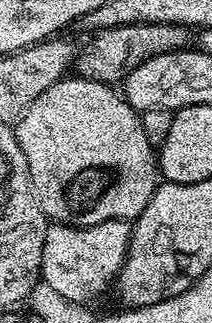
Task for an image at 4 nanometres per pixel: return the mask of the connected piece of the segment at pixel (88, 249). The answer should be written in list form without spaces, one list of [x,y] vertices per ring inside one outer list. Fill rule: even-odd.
[[[108,220],[86,228],[50,223],[43,238],[40,279],[71,302],[91,305],[92,300],[99,299],[108,288],[110,291],[124,266],[130,231],[127,220]]]

